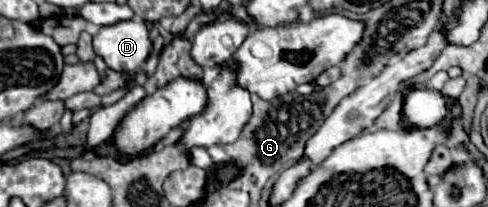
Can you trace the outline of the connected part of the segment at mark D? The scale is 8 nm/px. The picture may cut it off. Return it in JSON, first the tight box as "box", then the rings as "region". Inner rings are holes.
{"box":[94,20,154,72],"region":[[[124,20],[112,26],[102,26],[94,38],[94,50],[104,58],[106,66],[118,72],[140,70],[154,44],[144,20]]]}

